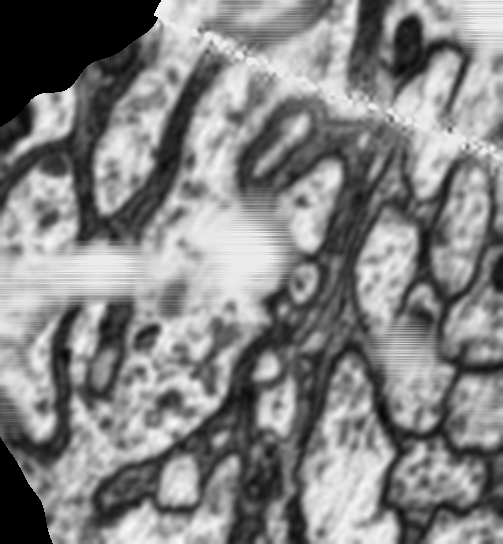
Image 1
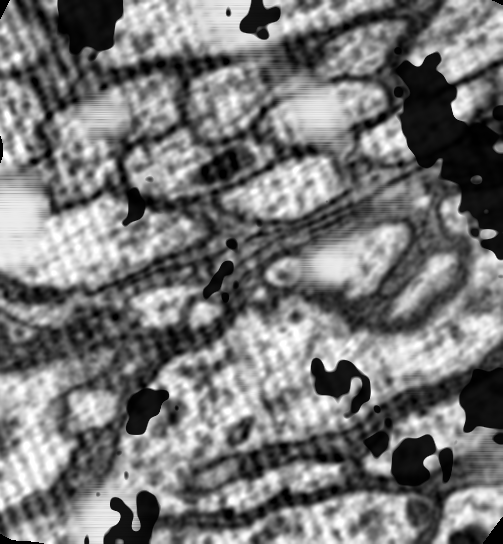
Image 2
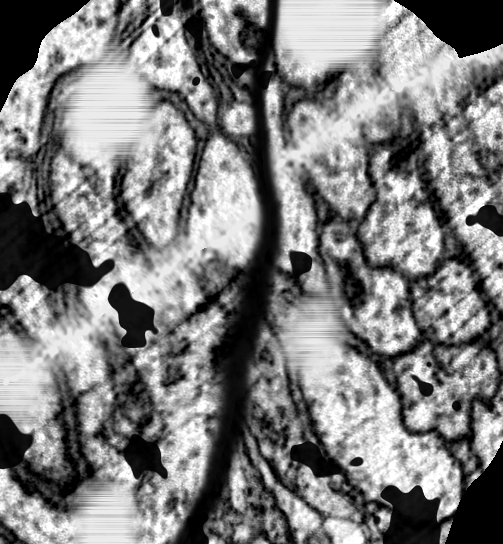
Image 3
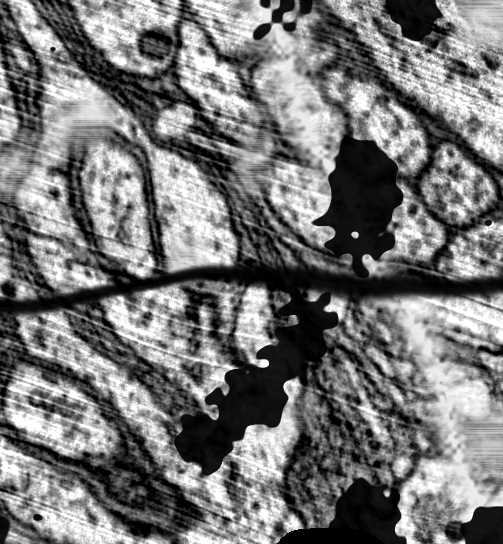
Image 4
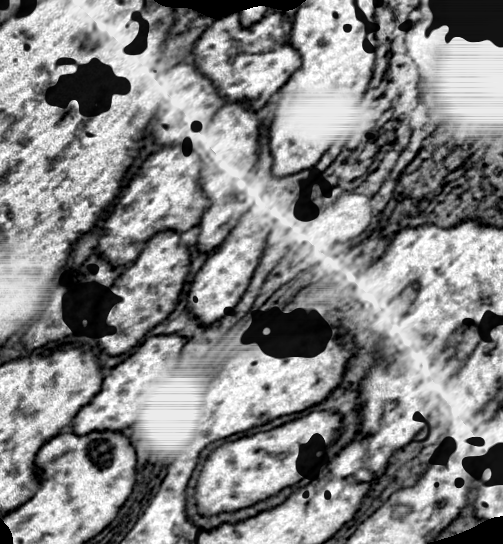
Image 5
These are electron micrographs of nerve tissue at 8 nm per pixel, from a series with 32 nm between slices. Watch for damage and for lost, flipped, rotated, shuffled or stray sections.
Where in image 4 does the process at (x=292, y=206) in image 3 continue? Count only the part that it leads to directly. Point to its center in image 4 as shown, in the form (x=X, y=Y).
(x=293, y=191)

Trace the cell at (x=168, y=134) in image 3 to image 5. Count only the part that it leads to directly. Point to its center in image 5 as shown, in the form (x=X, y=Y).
(x=240, y=472)

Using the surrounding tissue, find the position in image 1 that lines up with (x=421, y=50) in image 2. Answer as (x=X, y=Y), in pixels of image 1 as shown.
(x=491, y=121)

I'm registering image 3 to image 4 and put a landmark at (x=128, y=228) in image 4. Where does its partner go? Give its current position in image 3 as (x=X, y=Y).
(x=157, y=191)

